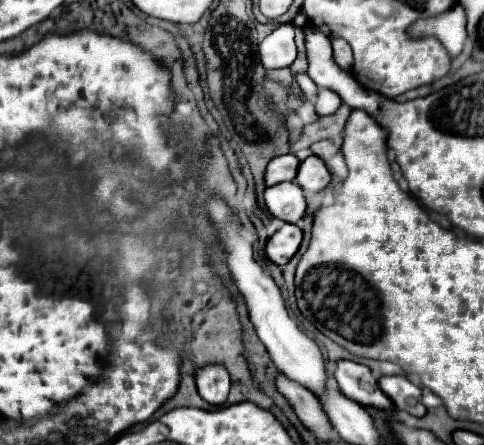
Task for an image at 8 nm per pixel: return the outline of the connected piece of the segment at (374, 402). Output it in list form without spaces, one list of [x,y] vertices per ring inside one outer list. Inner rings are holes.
[[[339,360],[335,368],[335,380],[339,384],[339,390],[361,406],[371,406],[379,410],[393,406],[389,396],[385,396],[377,386],[377,378],[363,364],[351,360]]]

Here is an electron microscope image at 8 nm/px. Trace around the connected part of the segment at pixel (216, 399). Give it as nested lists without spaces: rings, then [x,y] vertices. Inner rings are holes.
[[[207,364],[195,372],[197,390],[209,404],[223,404],[229,394],[229,372],[223,364]]]

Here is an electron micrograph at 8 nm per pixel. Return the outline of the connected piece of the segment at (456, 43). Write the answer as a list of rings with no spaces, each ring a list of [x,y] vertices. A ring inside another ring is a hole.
[[[457,4],[455,8],[447,10],[443,16],[435,20],[421,20],[409,28],[409,36],[422,38],[424,36],[437,36],[441,44],[447,48],[451,58],[457,58],[463,50],[467,32],[465,32],[465,10]]]

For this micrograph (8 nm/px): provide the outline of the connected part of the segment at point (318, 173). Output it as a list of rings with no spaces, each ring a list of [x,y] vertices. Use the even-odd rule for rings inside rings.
[[[309,156],[305,162],[301,162],[295,180],[307,192],[321,192],[329,186],[331,172],[319,156]]]

